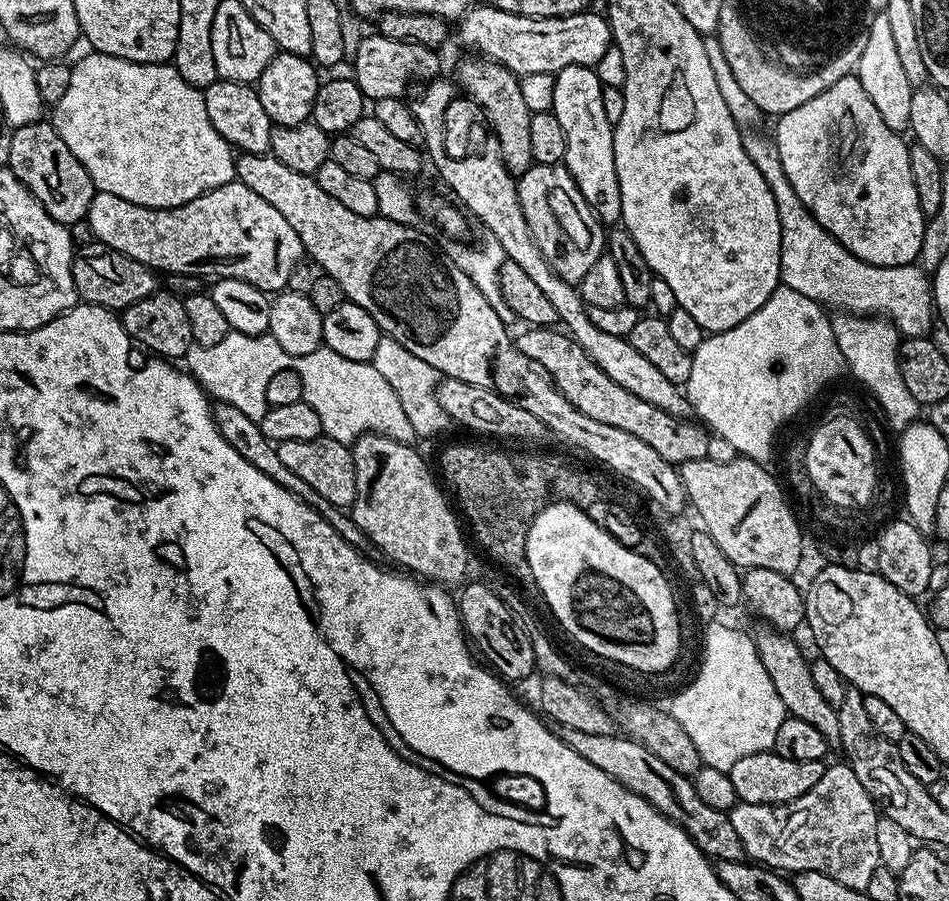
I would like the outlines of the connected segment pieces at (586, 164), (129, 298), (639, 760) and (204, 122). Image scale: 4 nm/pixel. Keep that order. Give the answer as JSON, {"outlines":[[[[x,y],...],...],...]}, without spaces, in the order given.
{"outlines":[[[[566,66],[561,72],[555,73],[555,77],[551,111],[558,122],[562,122],[562,130],[566,130],[566,154],[563,163],[574,178],[582,198],[601,221],[619,221],[622,198],[614,166],[614,125],[608,121],[606,110],[602,107],[602,85],[596,77],[596,69]]],[[[99,242],[81,244],[75,249],[72,273],[77,297],[83,303],[97,304],[113,310],[123,310],[134,302],[142,302],[142,298],[151,296],[158,288],[158,276],[153,269]]],[[[559,726],[558,734],[562,738],[562,742],[566,742],[566,746],[570,746],[570,750],[582,754],[582,758],[586,758],[586,762],[594,762],[594,766],[598,766],[598,770],[606,770],[606,774],[610,774],[610,778],[617,780],[626,790],[646,798],[646,802],[650,802],[650,806],[654,806],[654,810],[661,812],[666,819],[676,821],[684,829],[685,834],[704,851],[705,856],[713,861],[745,859],[744,847],[738,842],[738,834],[734,831],[734,825],[730,822],[728,813],[719,812],[706,806],[706,802],[702,802],[702,798],[698,798],[698,790],[694,790],[691,779],[666,765],[646,746],[629,740],[623,734],[585,734],[582,730],[570,730],[570,726]]],[[[95,50],[89,51],[89,53],[89,56],[84,56],[77,64],[71,65],[70,86],[62,97],[62,102],[58,102],[54,106],[53,112],[56,113],[50,116],[50,122],[58,130],[62,142],[66,142],[66,146],[70,146],[70,154],[74,154],[74,158],[78,158],[78,162],[82,162],[82,166],[86,166],[86,174],[90,174],[97,192],[118,194],[118,198],[126,198],[126,202],[134,202],[138,206],[147,208],[173,208],[182,206],[218,186],[226,186],[231,180],[236,179],[234,149],[226,142],[226,138],[222,138],[222,134],[218,134],[218,130],[214,130],[214,122],[210,122],[210,114],[206,114],[203,91],[190,86],[190,82],[186,82],[182,78],[182,74],[178,74],[178,70],[171,63],[139,64],[107,56]]]]}

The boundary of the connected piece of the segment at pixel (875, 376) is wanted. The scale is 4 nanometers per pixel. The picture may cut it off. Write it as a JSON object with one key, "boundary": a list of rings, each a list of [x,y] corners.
{"boundary":[[[836,314],[831,317],[834,338],[847,371],[876,399],[878,407],[884,411],[888,424],[895,430],[917,423],[922,416],[922,406],[910,394],[902,370],[898,370],[898,348],[902,339],[891,320],[879,316],[858,316],[855,314]]]}

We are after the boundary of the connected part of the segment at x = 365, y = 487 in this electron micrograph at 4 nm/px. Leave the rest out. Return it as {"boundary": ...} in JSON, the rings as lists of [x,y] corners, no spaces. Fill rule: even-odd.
{"boundary":[[[365,434],[351,445],[356,471],[352,521],[373,545],[377,544],[394,563],[401,564],[396,565],[401,569],[437,586],[463,585],[468,572],[468,548],[460,524],[427,462],[414,448],[411,443],[377,434]]]}

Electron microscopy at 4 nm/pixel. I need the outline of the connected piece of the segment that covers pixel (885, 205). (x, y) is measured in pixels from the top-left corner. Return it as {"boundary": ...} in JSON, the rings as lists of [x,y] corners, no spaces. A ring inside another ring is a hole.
{"boundary":[[[854,74],[843,76],[830,89],[779,117],[775,124],[774,139],[783,172],[798,198],[828,233],[856,257],[871,265],[908,265],[919,259],[927,221],[918,205],[918,194],[910,171],[909,145],[899,133],[886,126]]]}

